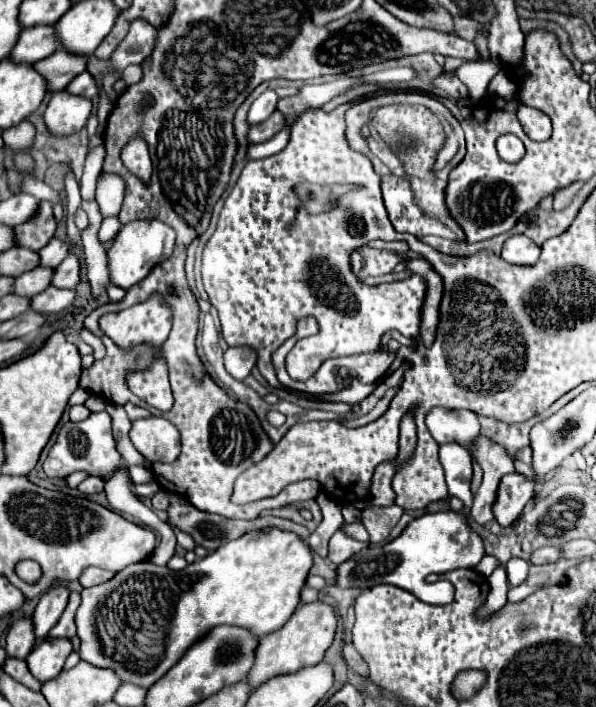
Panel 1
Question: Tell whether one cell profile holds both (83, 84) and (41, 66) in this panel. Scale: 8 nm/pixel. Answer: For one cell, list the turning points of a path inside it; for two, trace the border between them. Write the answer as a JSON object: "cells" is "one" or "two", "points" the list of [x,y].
{"cells":"two","points":[[64,90],[68,86],[68,83],[71,83],[72,79],[76,77],[76,75],[79,75],[80,73],[83,73],[86,70]]}

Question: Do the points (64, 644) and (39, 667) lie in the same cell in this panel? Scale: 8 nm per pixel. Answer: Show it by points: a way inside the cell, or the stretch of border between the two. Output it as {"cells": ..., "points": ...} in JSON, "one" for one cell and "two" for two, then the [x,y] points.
{"cells":"one","points":[[49,659]]}

